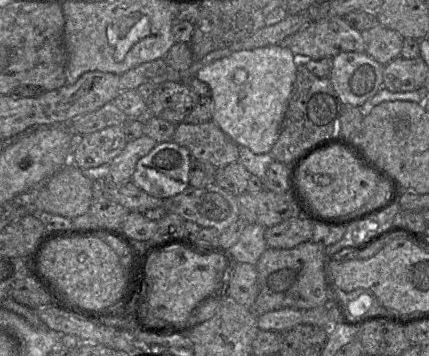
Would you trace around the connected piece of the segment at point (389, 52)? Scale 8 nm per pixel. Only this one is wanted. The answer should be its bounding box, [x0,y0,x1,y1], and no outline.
[360,23,404,65]

